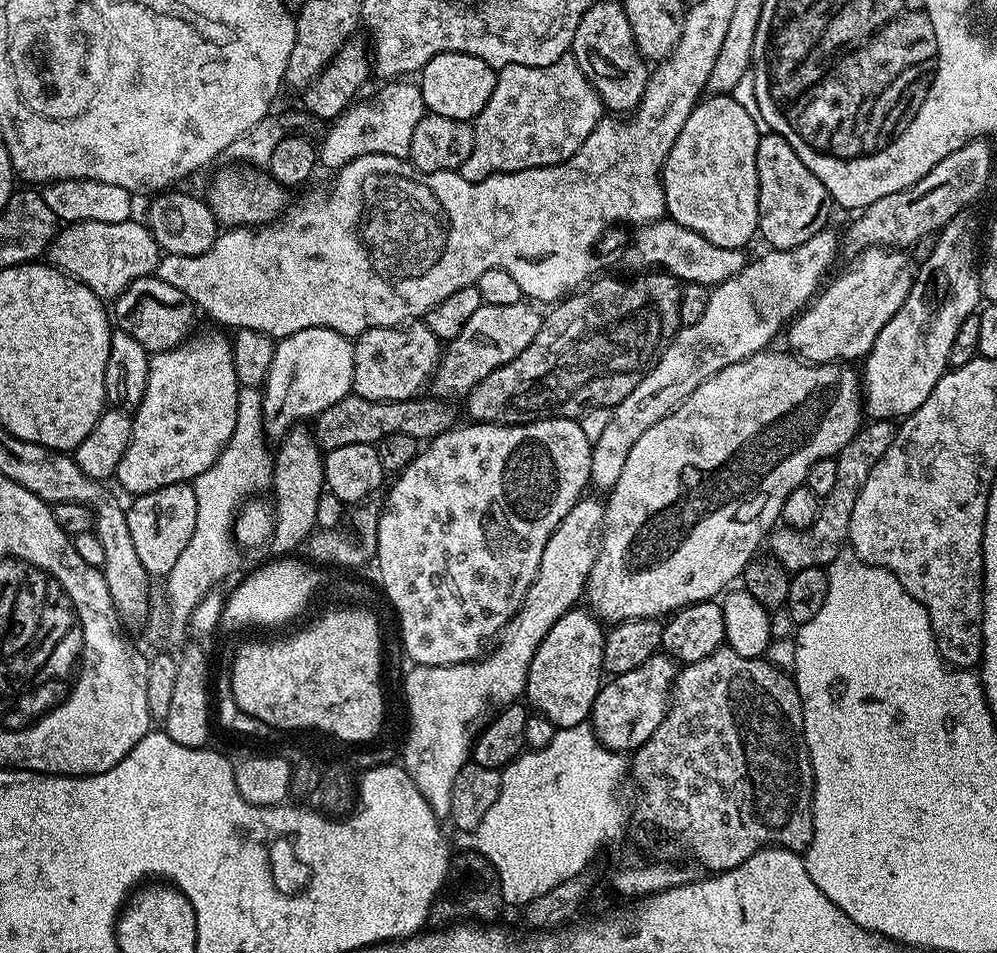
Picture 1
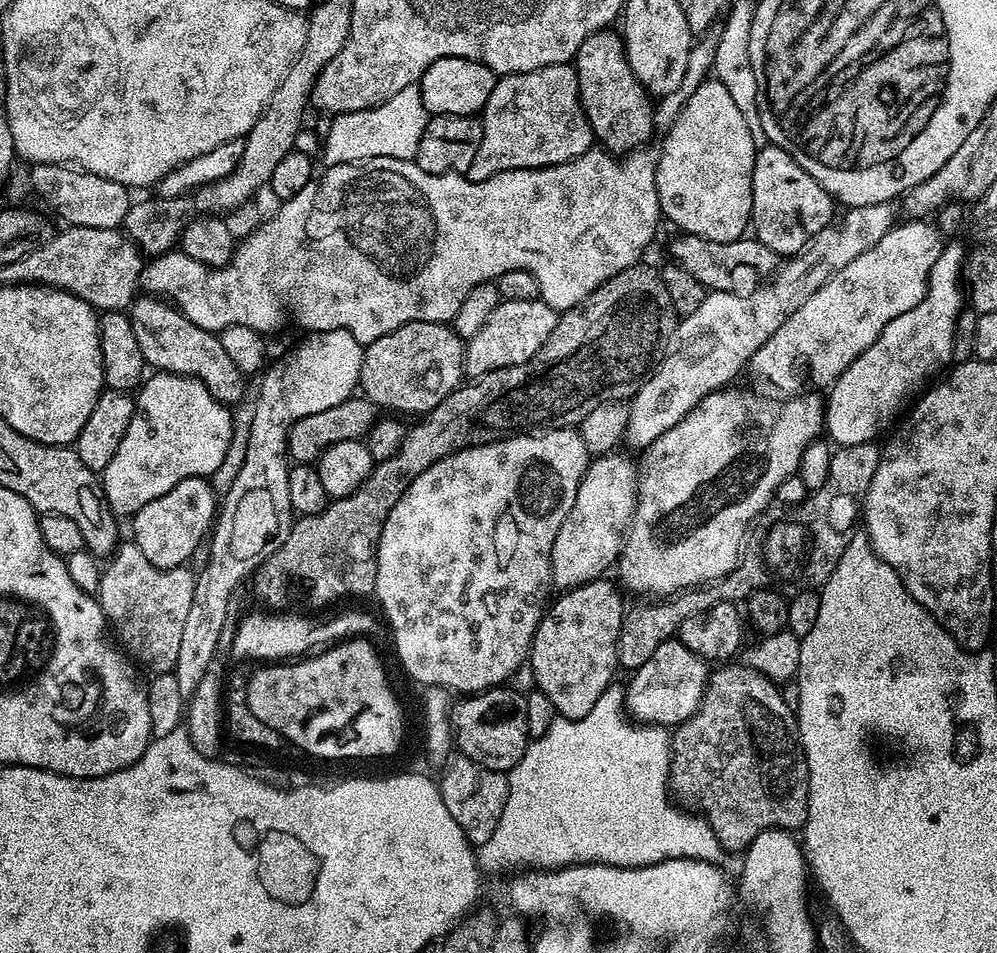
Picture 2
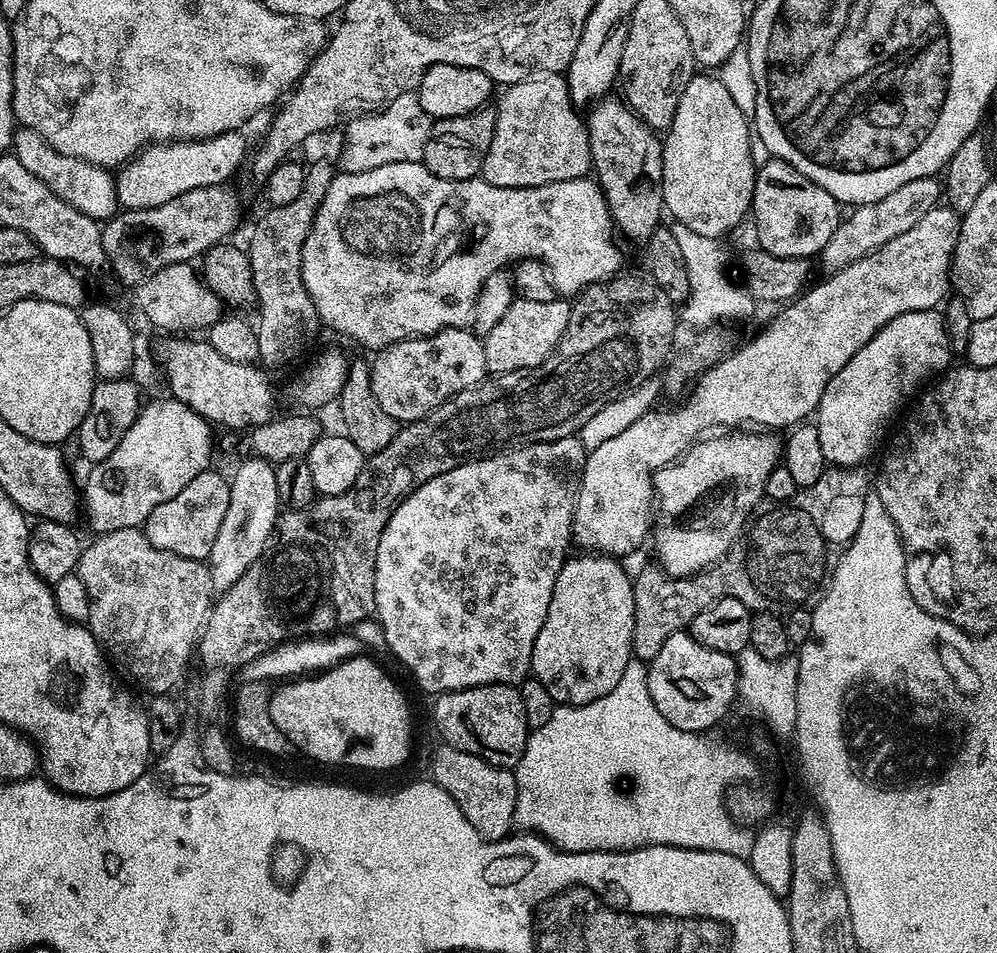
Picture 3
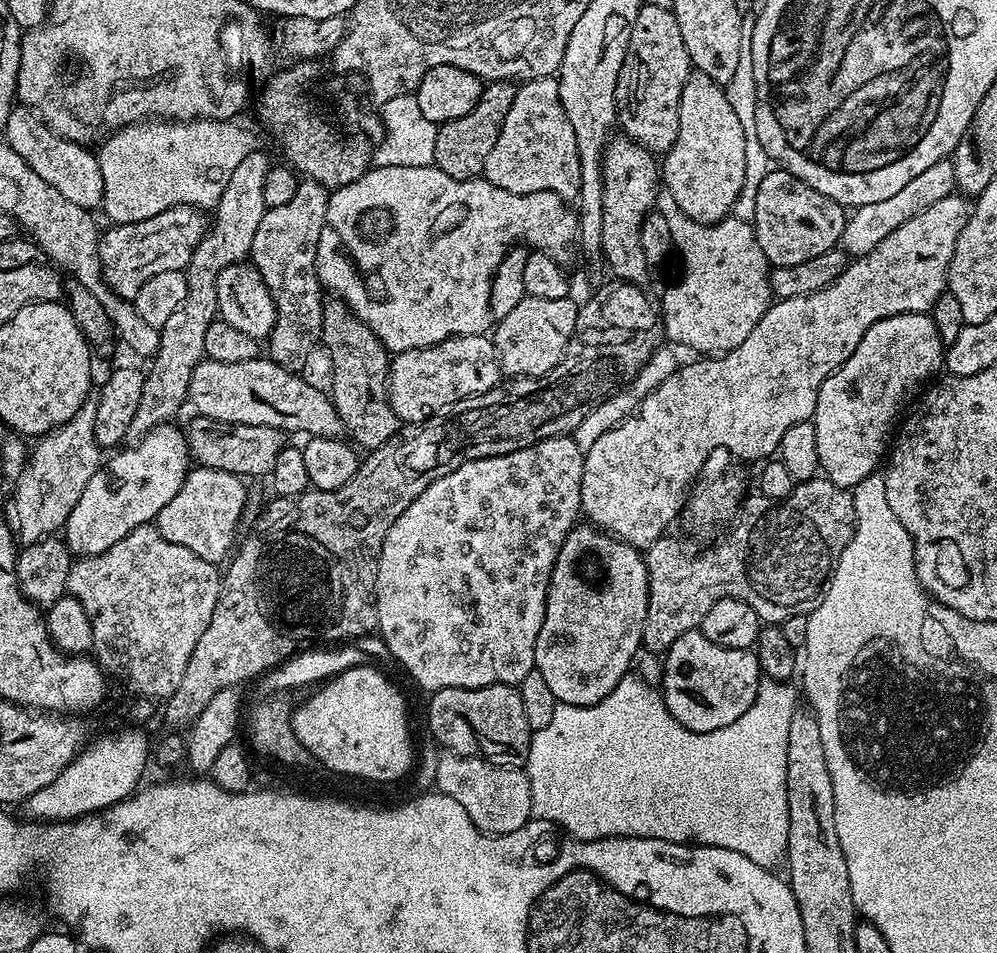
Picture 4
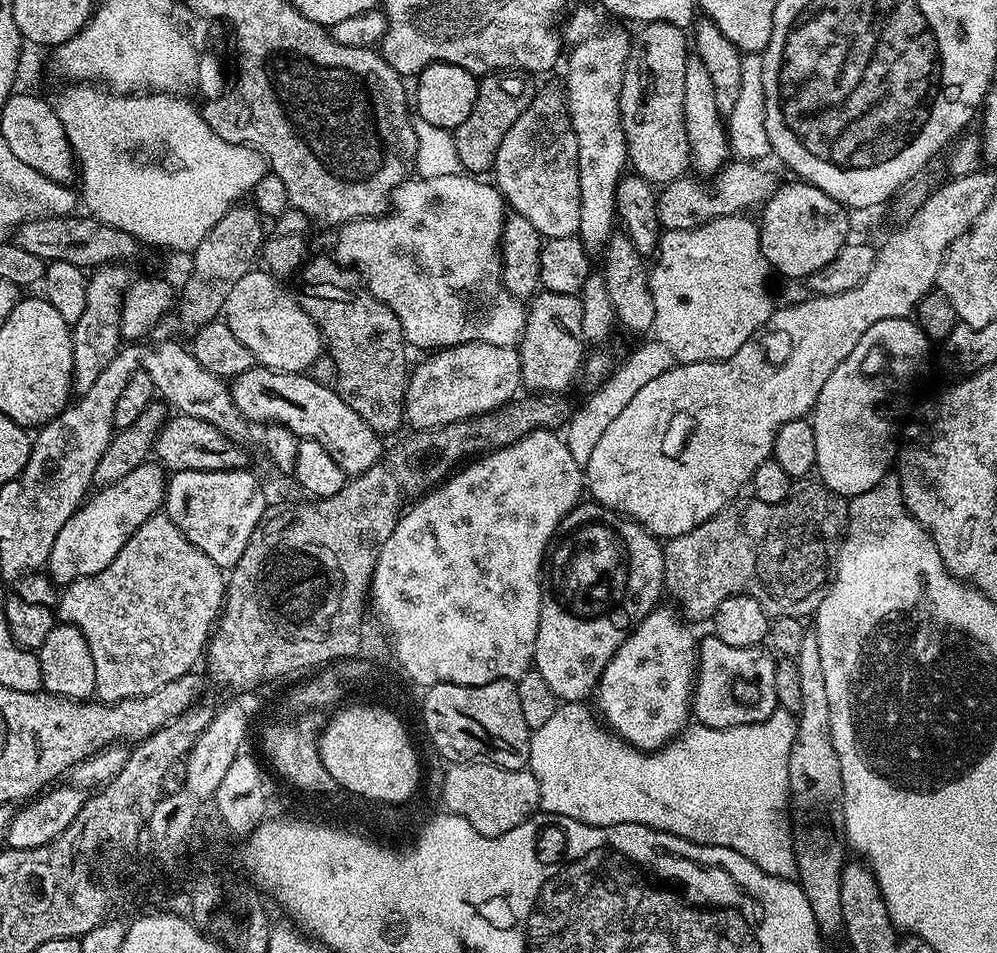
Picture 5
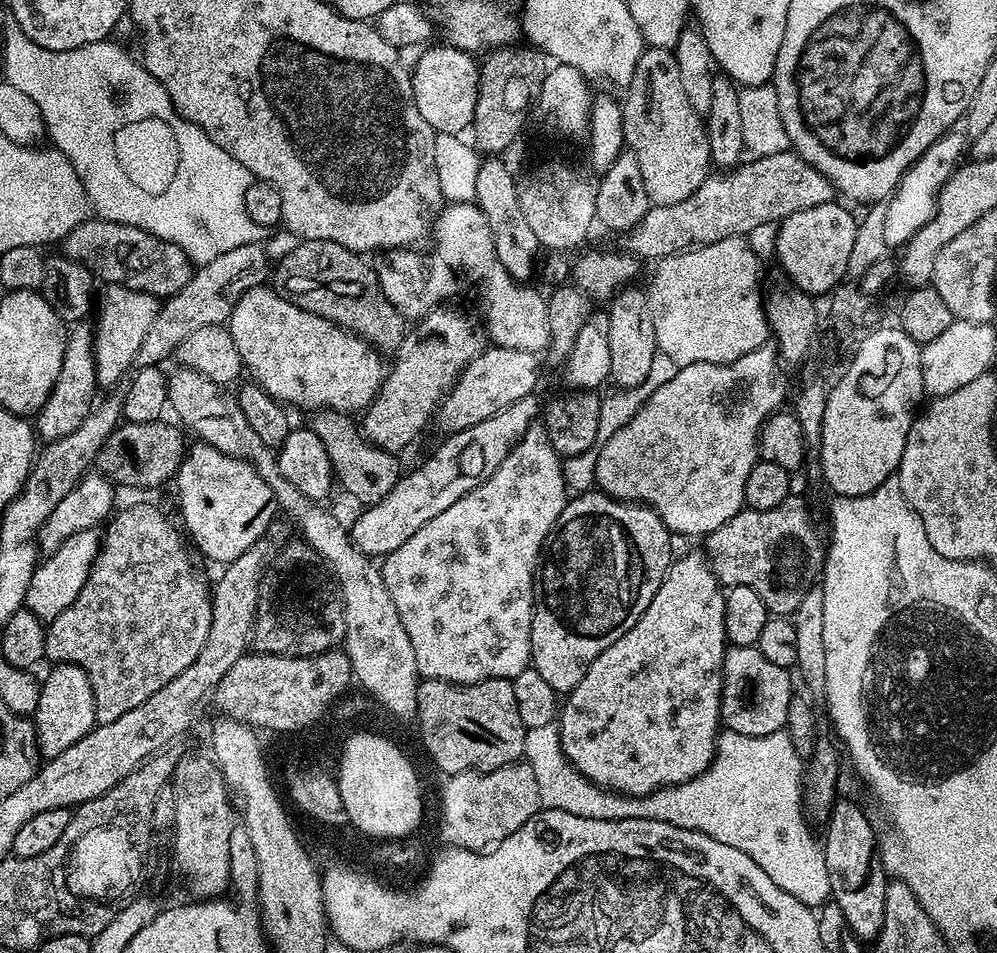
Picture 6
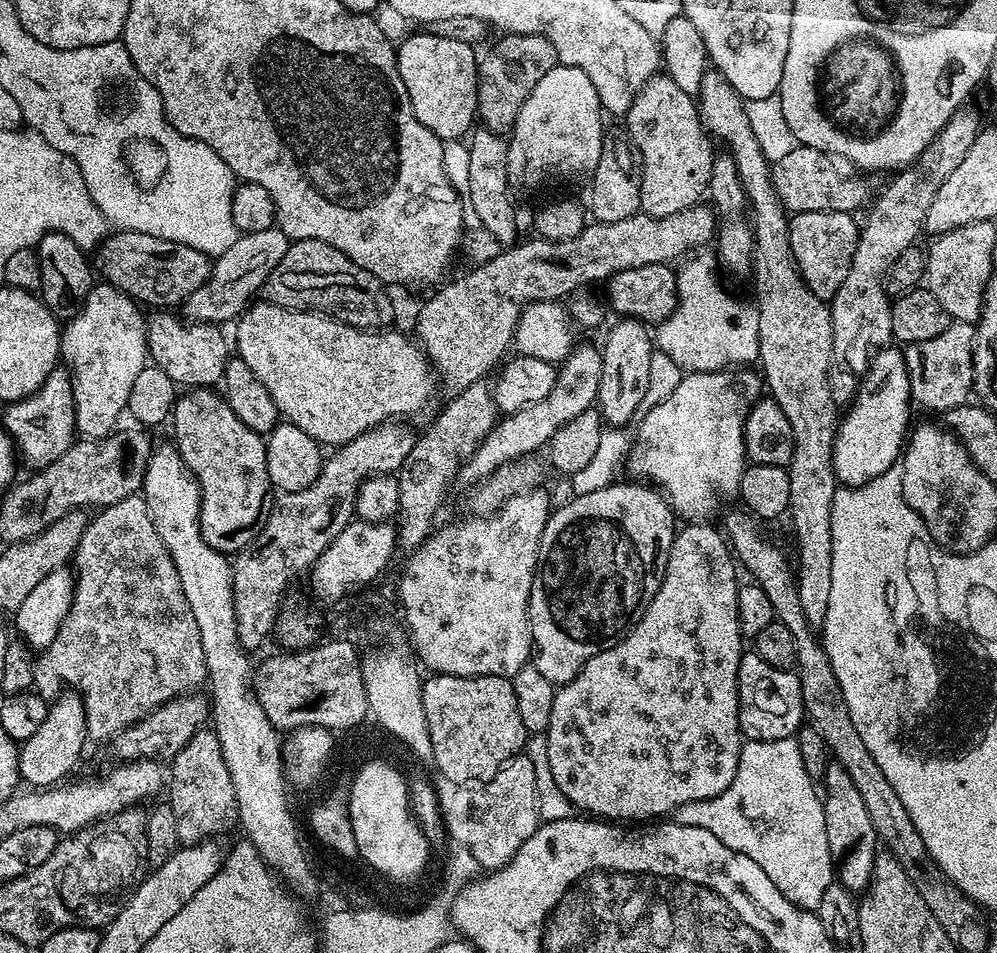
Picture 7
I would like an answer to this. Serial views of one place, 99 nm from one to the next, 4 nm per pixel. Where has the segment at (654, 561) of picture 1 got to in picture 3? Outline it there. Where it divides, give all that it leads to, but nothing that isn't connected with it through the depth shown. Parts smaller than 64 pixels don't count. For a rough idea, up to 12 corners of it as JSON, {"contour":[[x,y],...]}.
{"contour":[[701,439],[654,472],[655,559],[711,568],[736,543],[782,444]]}

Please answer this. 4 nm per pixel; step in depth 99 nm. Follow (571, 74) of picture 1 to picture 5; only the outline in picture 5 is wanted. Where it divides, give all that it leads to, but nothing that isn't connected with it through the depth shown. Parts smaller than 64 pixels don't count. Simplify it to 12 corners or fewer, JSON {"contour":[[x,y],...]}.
{"contour":[[563,87],[533,95],[494,165],[507,207],[576,236],[578,138]]}

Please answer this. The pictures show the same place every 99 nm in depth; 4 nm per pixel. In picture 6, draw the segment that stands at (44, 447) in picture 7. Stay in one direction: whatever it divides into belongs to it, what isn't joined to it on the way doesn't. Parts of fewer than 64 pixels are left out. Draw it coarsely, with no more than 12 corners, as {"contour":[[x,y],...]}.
{"contour":[[93,329],[68,332],[62,370],[38,413],[38,436],[73,432],[98,389]]}

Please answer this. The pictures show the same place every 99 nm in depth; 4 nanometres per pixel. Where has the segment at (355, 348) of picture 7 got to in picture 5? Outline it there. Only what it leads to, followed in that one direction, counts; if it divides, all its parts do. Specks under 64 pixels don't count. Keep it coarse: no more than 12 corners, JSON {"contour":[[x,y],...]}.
{"contour":[[267,270],[242,274],[222,319],[257,365],[307,373],[320,327]]}

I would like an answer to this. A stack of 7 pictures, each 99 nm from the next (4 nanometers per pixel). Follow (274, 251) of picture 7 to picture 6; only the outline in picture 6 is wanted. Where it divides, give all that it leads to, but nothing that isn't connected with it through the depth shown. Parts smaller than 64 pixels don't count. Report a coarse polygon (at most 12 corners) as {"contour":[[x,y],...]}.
{"contour":[[260,244],[197,267],[159,305],[135,363],[163,365],[194,334],[223,325],[268,268]]}

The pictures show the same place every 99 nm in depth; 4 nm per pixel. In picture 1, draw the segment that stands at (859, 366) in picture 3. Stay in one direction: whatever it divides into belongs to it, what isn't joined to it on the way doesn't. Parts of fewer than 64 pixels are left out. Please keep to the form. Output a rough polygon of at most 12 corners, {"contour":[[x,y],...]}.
{"contour":[[976,224],[940,229],[862,360],[862,408],[899,421],[981,307]]}

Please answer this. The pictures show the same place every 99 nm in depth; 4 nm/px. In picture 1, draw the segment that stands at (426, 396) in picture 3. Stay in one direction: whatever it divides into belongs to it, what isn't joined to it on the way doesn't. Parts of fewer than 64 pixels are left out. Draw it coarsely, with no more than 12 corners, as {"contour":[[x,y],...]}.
{"contour":[[424,322],[354,340],[352,392],[408,400],[436,374],[442,341]]}

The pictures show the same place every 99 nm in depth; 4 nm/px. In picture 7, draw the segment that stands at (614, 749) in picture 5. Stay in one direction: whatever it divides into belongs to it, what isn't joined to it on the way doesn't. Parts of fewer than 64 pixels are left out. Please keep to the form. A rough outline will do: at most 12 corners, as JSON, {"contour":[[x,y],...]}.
{"contour":[[795,739],[740,745],[720,796],[676,809],[797,908],[834,876]]}

